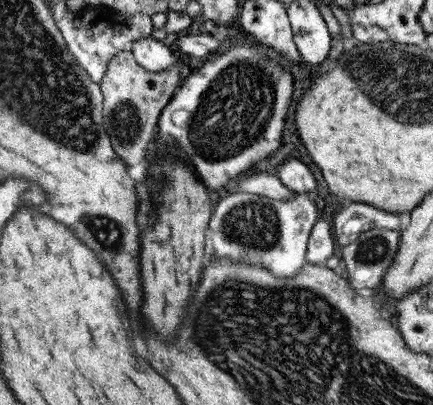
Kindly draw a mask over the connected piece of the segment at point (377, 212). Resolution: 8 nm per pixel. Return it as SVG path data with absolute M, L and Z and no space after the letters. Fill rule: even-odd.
M347 201L333 218L333 235L341 246L349 245L370 229L398 229L401 217L363 202Z

